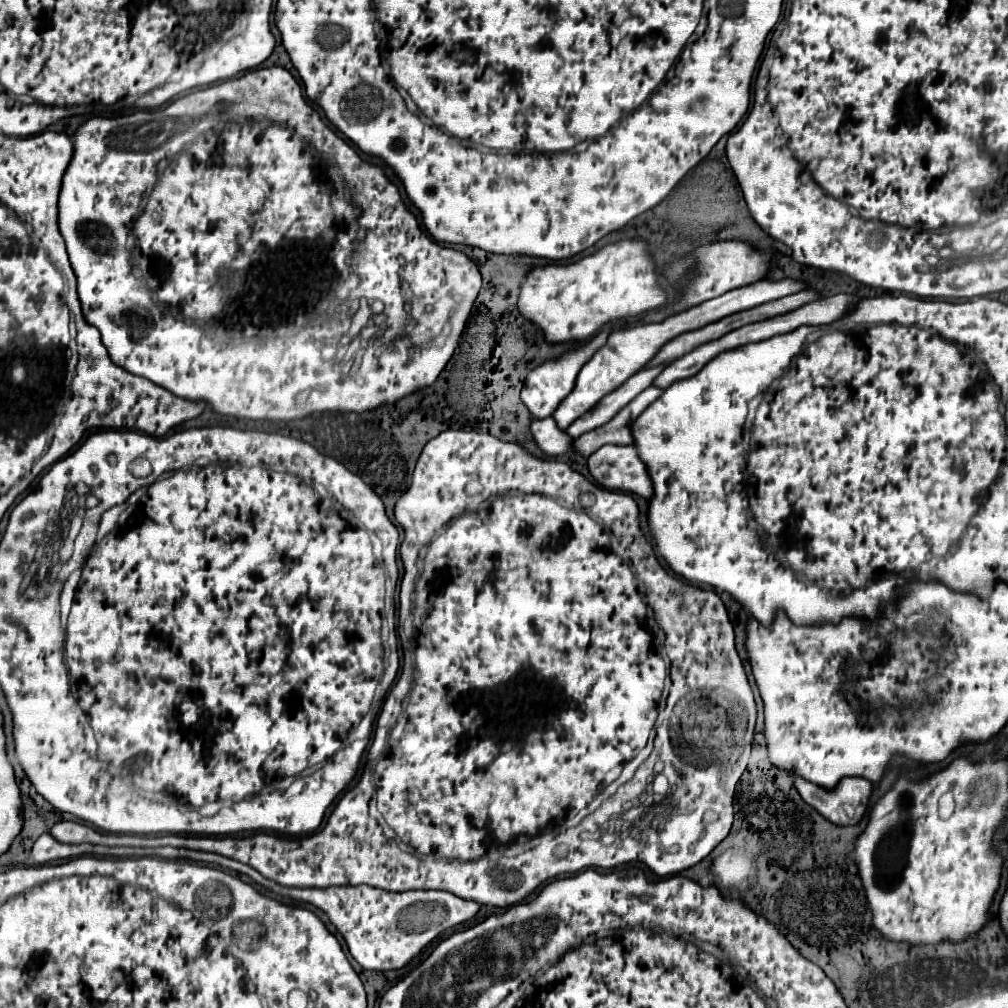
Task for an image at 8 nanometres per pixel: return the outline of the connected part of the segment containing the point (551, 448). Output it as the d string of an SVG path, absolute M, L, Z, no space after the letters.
M552 417L534 419L530 423L530 433L532 433L532 439L536 441L536 445L546 455L562 455L562 453L570 451L572 439L564 431L556 429L556 423Z

